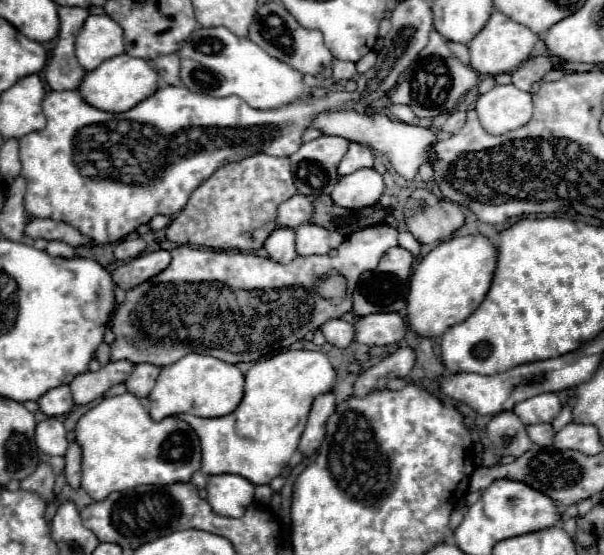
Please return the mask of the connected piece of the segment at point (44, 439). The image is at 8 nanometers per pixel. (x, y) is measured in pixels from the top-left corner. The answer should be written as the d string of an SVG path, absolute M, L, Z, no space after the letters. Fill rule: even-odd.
M57 417L45 419L37 425L35 429L35 441L37 447L45 453L45 455L65 455L69 443L65 439L65 427Z

